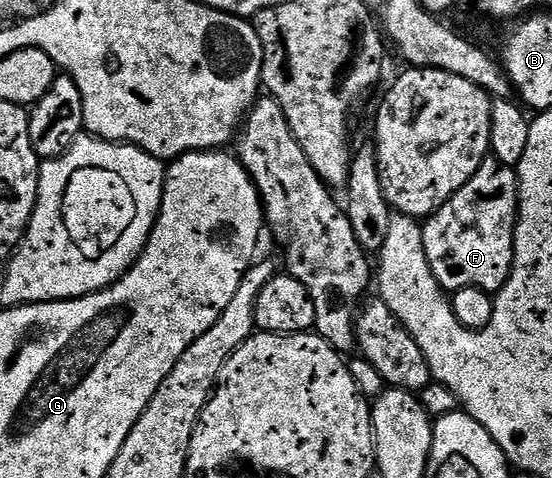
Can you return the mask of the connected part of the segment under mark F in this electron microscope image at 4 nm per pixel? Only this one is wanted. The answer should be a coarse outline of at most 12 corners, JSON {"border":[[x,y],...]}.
{"border":[[481,166],[424,223],[442,291],[513,271],[516,169]]}

